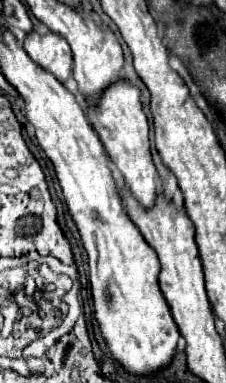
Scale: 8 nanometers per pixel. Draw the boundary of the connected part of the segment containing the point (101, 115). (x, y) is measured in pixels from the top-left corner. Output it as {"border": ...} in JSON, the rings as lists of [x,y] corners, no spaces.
{"border":[[[120,79],[118,83],[110,85],[98,107],[88,111],[88,117],[92,121],[92,127],[96,129],[100,141],[104,143],[104,149],[112,161],[114,167],[118,167],[120,175],[124,177],[126,187],[134,195],[134,199],[144,207],[152,209],[156,205],[156,193],[160,191],[158,187],[158,171],[152,161],[150,153],[150,141],[148,141],[148,119],[142,111],[140,103],[140,91],[128,83],[128,79]]]}

